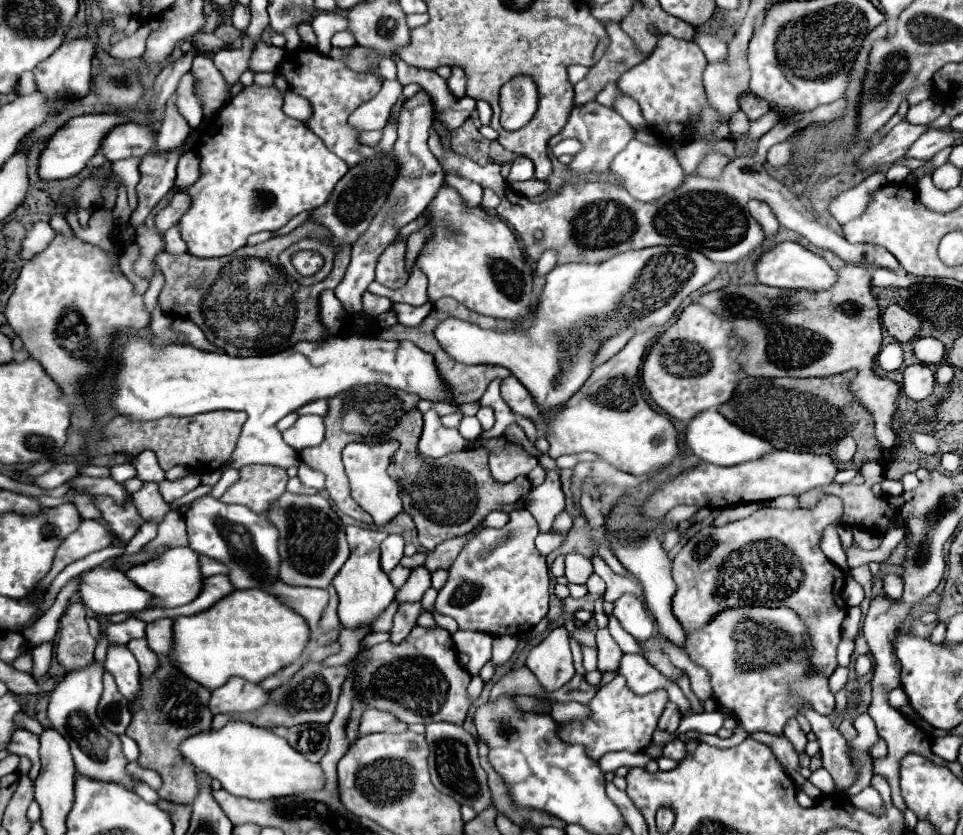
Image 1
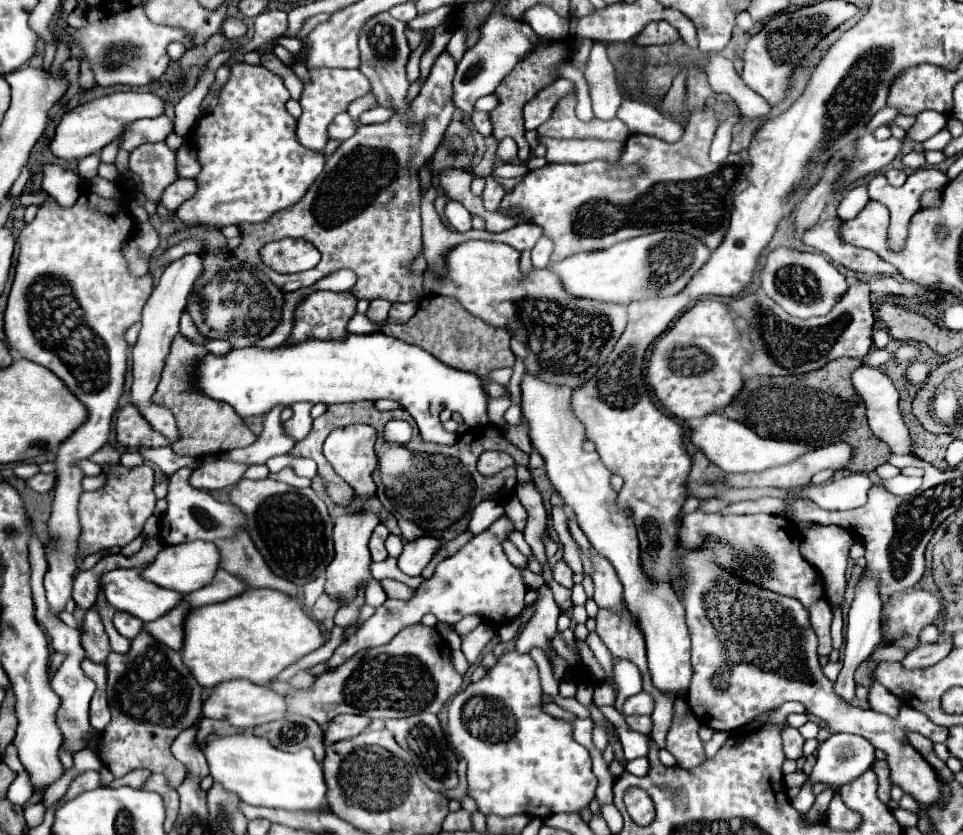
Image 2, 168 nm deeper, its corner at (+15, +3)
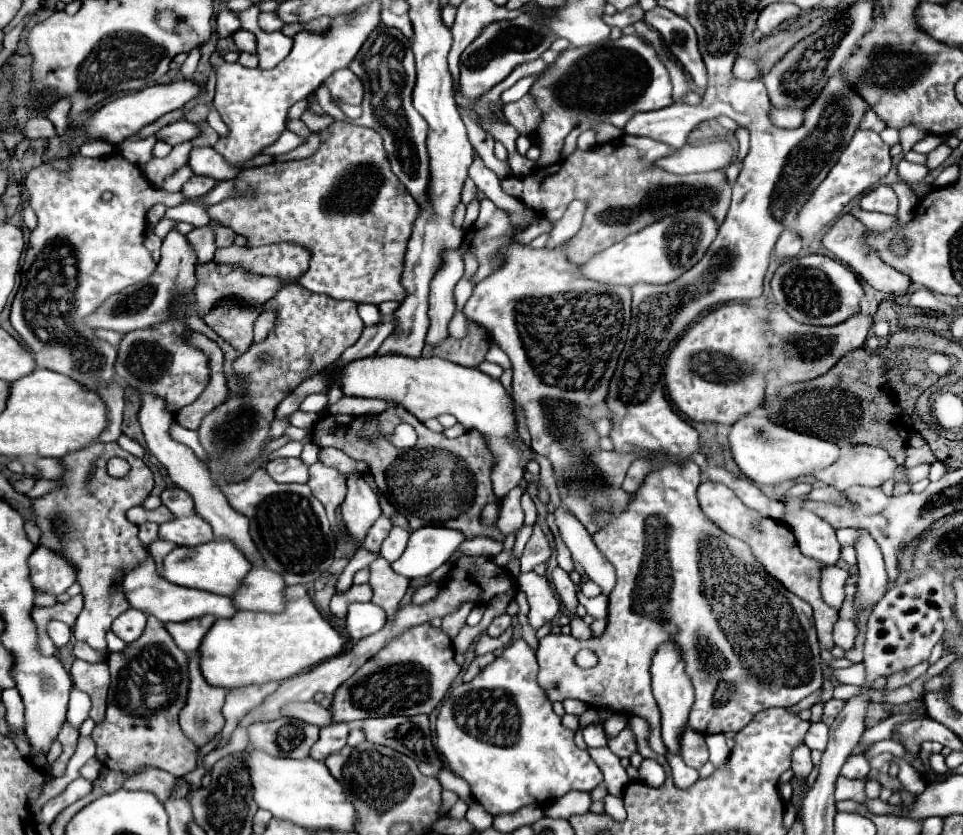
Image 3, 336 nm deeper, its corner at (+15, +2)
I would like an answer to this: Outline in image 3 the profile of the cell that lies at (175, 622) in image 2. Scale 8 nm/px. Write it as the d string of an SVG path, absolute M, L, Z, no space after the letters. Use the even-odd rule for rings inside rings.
M201 617L197 621L183 621L183 623L173 623L173 625L165 625L171 633L171 637L177 641L177 647L183 649L185 653L195 653L203 641L203 637L207 635L207 631L211 629L213 621L217 621L215 617Z

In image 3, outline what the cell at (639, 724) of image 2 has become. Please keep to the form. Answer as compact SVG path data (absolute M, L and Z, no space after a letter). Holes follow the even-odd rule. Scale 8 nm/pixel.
M625 727L615 739L609 741L609 749L621 759L629 759L635 753L635 739L633 739L633 733L629 731L629 727Z

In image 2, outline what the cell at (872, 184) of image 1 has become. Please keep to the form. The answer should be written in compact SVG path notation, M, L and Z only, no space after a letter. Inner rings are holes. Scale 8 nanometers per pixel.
M865 184L851 188L851 190L843 196L843 200L839 202L837 218L839 218L839 220L851 220L851 218L855 218L855 216L865 208L867 202L869 202L869 194L867 194L867 186L865 186Z

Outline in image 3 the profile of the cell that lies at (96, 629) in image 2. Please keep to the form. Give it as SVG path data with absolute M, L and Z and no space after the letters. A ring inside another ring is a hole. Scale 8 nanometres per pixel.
M93 443L77 453L69 453L61 459L61 467L61 485L33 499L33 521L41 529L39 545L61 553L77 569L77 583L83 589L85 605L73 627L75 639L105 653L105 633L121 613L131 609L121 581L125 573L139 567L149 555L137 537L139 527L125 517L125 511L145 501L153 489L153 475L139 457L123 451L117 443ZM111 457L129 461L131 471L127 477L115 479L107 475L105 465Z

